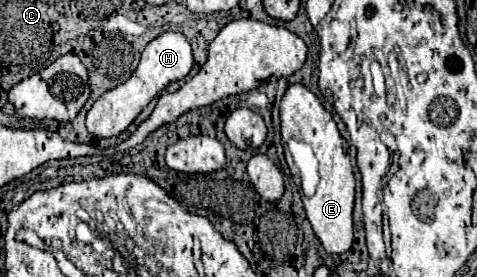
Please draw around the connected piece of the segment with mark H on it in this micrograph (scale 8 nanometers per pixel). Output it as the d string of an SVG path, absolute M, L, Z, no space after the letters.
M164 32L164 34L160 34L142 52L140 64L134 70L134 74L126 82L116 86L114 90L102 94L94 102L94 106L90 108L90 112L86 116L88 132L92 136L96 136L96 138L120 136L134 122L134 118L152 102L152 98L160 90L164 90L170 82L176 82L176 80L188 76L192 66L194 66L194 58L192 58L192 48L190 48L190 42L186 40L186 36L180 34L180 32Z

